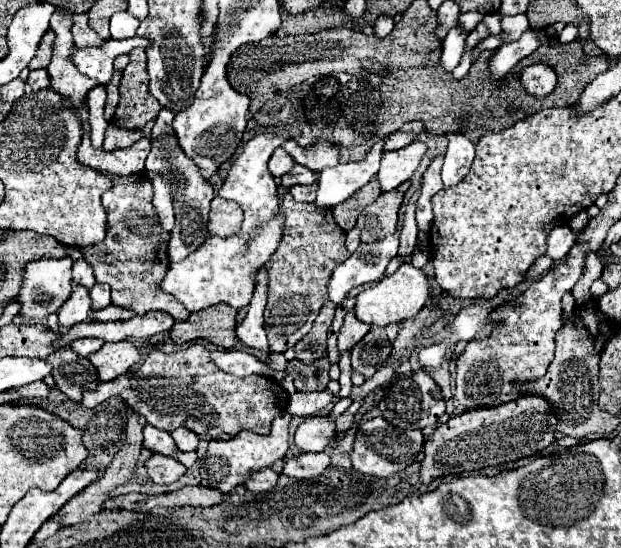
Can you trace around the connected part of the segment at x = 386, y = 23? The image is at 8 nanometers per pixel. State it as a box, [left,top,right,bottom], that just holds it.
[373,17,395,37]

